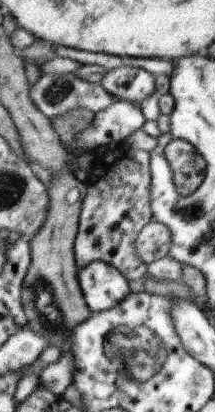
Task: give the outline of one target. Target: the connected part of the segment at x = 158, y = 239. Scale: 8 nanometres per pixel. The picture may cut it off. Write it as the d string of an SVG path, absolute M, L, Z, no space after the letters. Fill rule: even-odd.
M153 219L140 232L136 249L140 259L148 265L154 263L171 251L172 233L164 224Z

